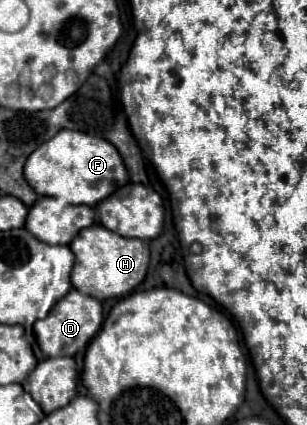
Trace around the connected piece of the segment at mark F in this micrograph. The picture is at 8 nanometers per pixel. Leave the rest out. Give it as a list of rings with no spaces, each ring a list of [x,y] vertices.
[[[60,131],[30,153],[24,165],[24,179],[38,195],[58,197],[70,205],[96,207],[118,187],[128,183],[128,171],[124,169],[118,149],[110,141],[82,131]]]

